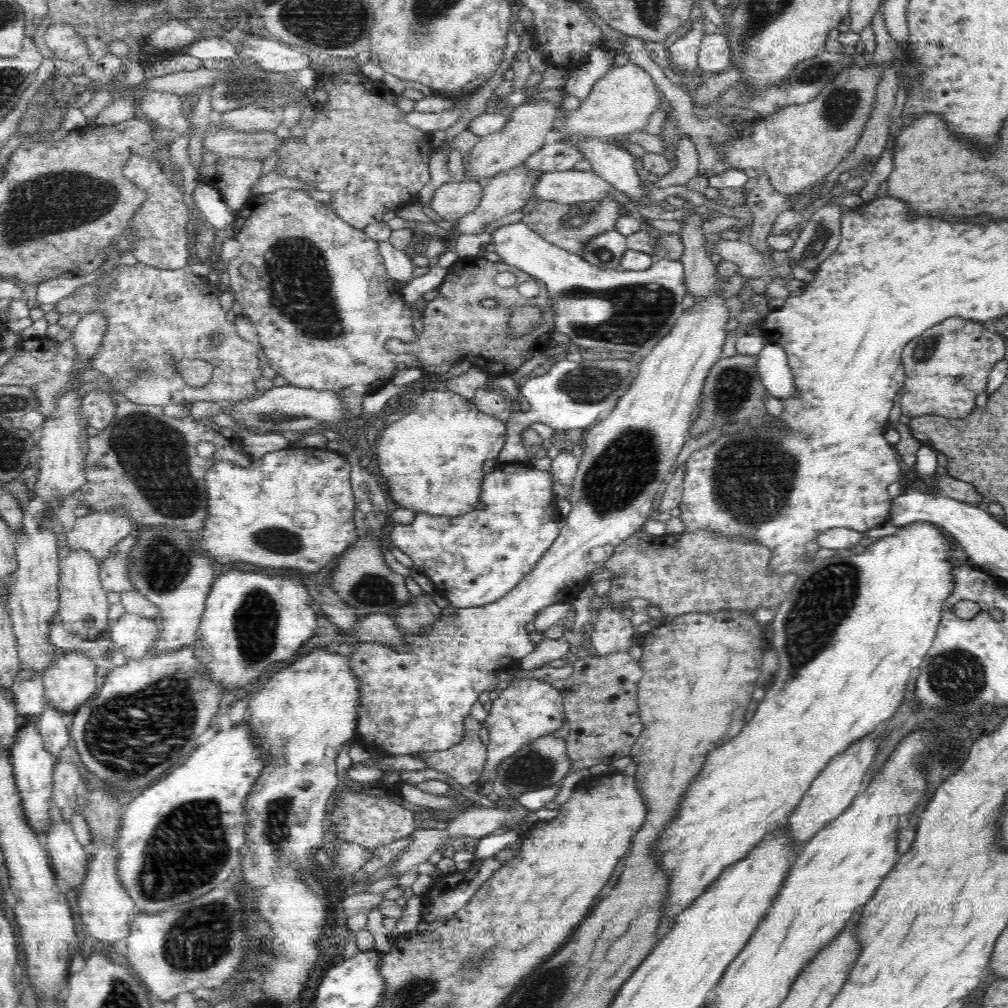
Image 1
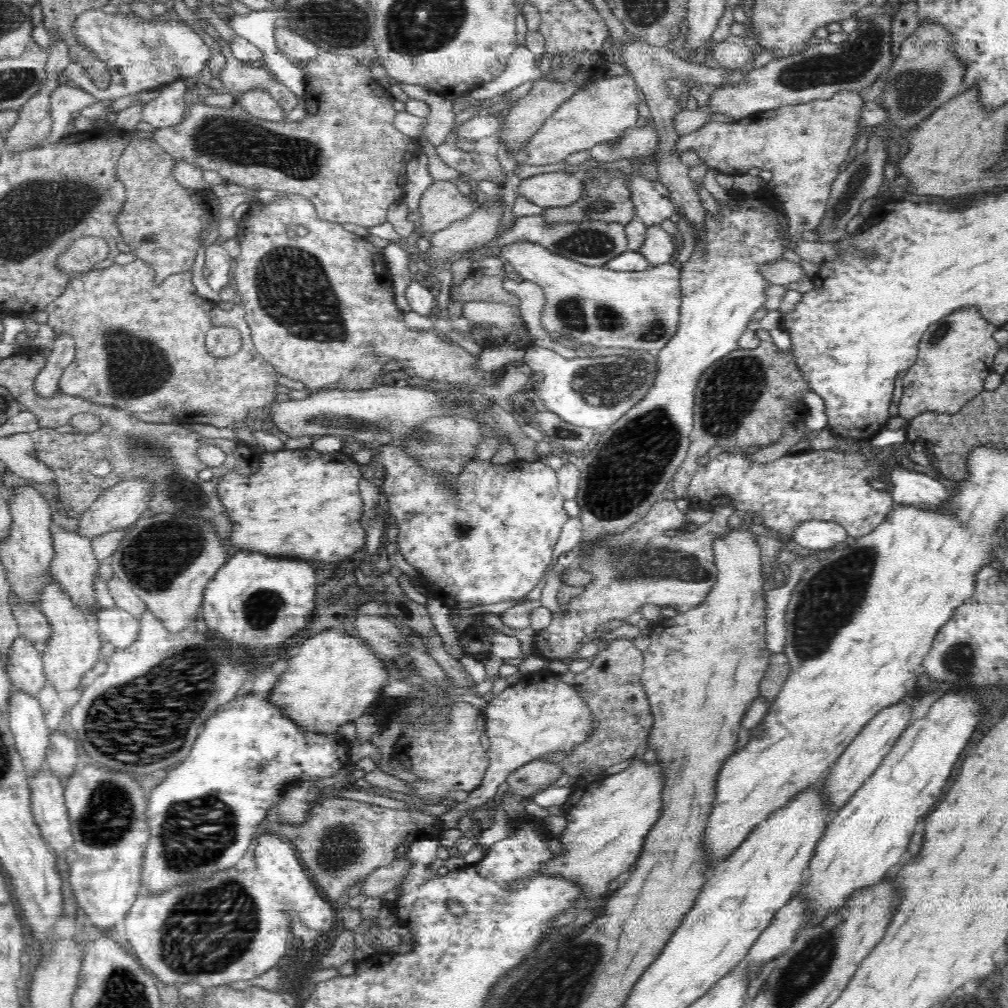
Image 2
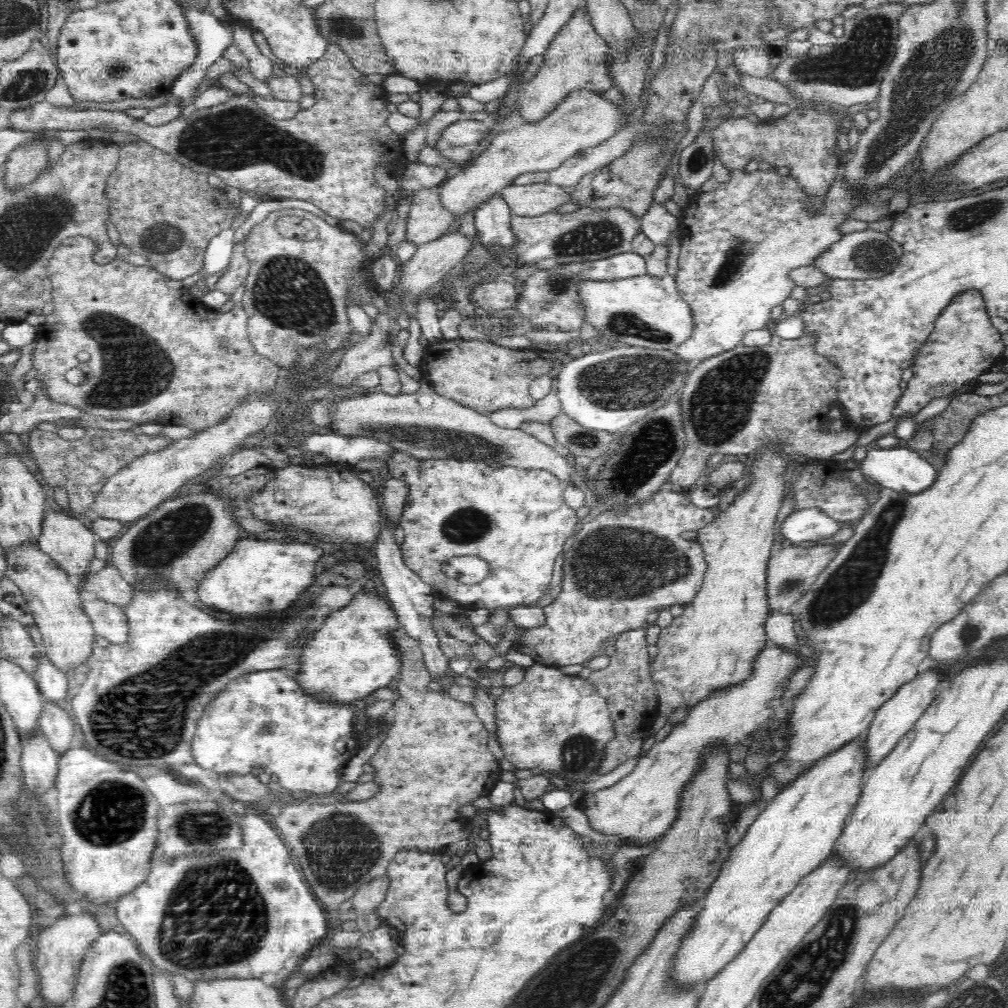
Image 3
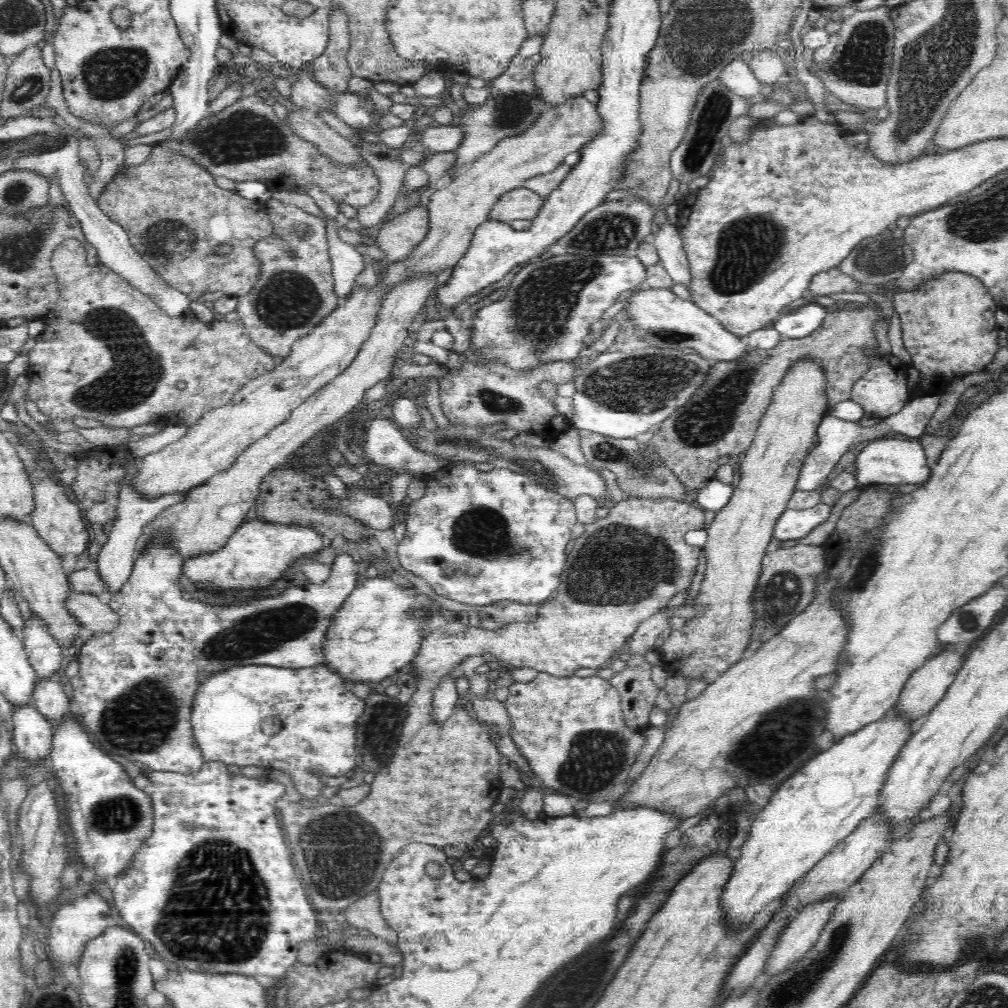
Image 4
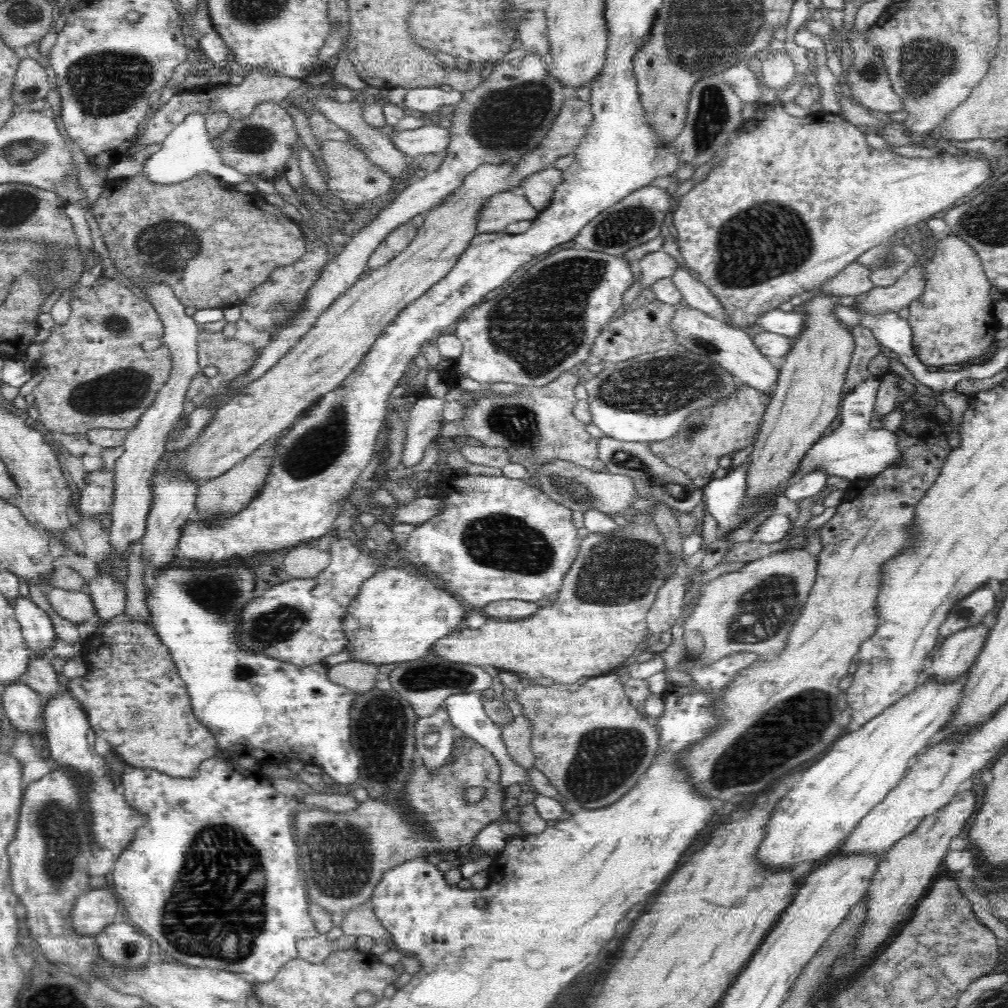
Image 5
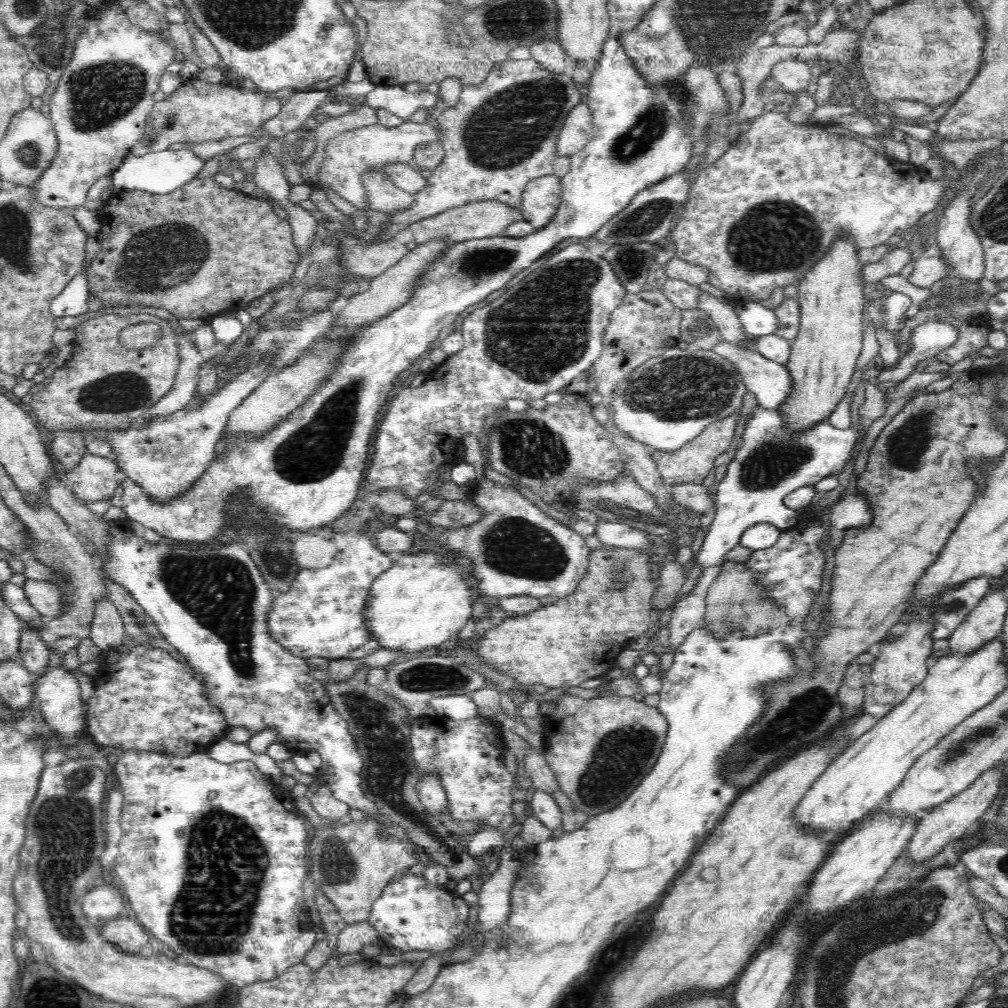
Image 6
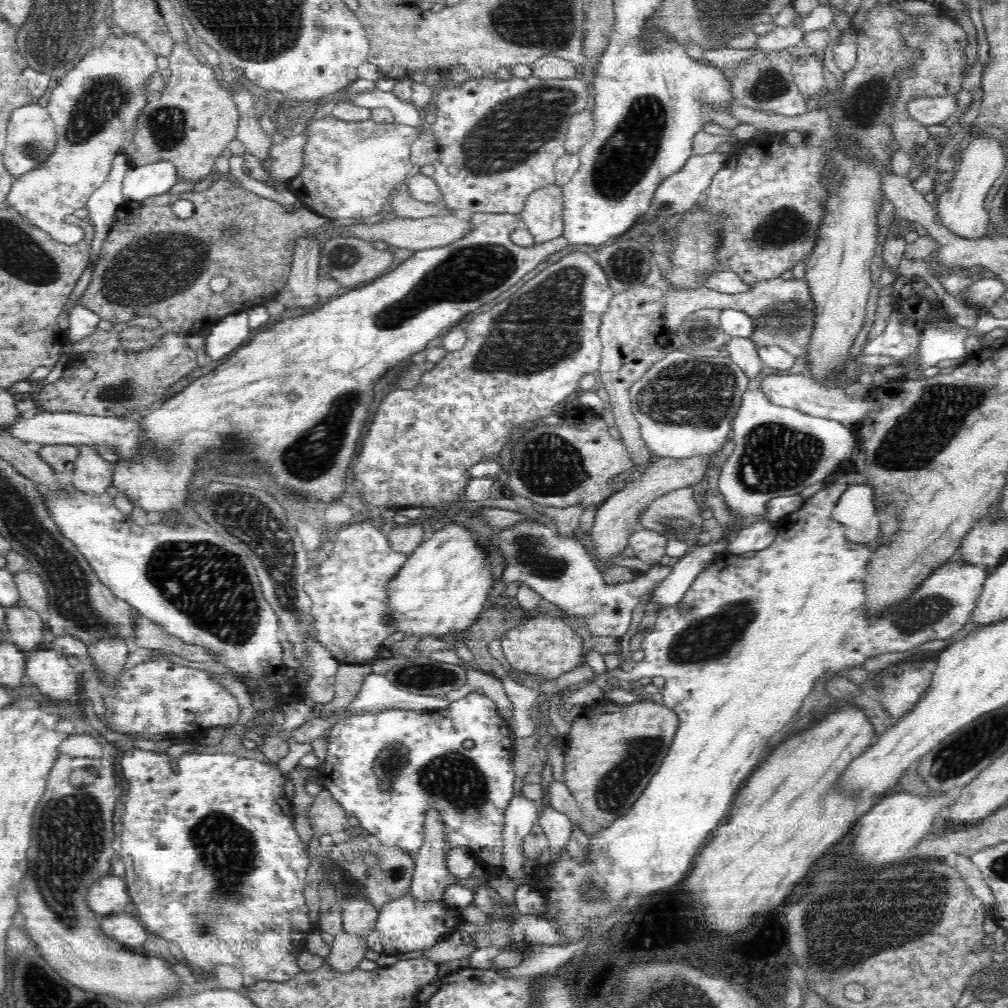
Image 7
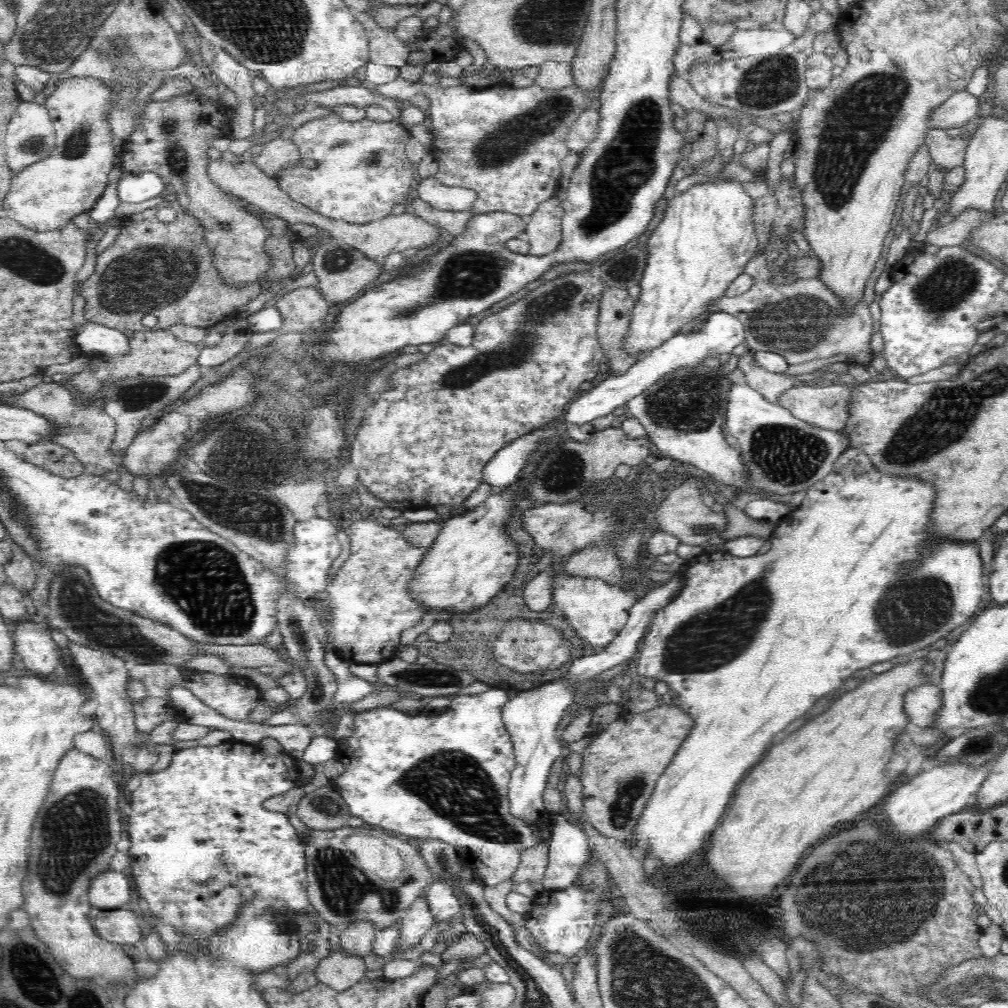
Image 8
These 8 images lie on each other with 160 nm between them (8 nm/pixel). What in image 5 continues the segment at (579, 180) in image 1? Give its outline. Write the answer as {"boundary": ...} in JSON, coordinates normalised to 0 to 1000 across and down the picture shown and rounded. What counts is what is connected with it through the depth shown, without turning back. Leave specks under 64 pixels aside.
{"boundary":[[[506,189],[498,190],[484,196],[476,206],[472,233],[501,229],[506,222],[516,218],[528,220],[535,212],[522,194],[512,194]]]}

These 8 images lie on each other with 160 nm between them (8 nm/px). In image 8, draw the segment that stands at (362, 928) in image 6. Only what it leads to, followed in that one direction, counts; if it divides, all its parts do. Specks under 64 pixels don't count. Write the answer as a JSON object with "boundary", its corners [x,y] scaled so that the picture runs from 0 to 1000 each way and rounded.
{"boundary":[[[337,938],[333,944],[327,944],[323,950],[315,954],[312,965],[316,974],[320,974],[333,984],[339,984],[362,970],[362,952],[341,945]]]}

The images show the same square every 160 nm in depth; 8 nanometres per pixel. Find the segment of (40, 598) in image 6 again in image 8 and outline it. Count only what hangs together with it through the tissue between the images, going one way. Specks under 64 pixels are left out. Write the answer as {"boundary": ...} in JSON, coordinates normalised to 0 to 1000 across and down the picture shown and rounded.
{"boundary":[[[13,539],[12,554],[3,560],[3,564],[7,569],[7,577],[14,580],[22,586],[22,589],[27,589],[33,584],[35,575],[37,574],[35,566],[35,559],[32,553],[24,547],[24,543]]]}

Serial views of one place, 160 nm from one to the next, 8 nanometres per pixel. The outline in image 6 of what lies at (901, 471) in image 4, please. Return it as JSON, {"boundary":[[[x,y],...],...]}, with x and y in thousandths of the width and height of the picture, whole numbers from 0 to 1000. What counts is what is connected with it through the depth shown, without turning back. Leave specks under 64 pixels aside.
{"boundary":[[[752,401],[744,411],[737,428],[733,440],[730,440],[727,445],[727,455],[721,460],[720,472],[712,480],[709,490],[708,515],[692,551],[689,552],[691,562],[698,564],[704,563],[707,568],[718,558],[720,548],[732,542],[736,529],[745,522],[762,518],[777,526],[790,523],[796,516],[796,508],[782,504],[778,500],[778,493],[792,484],[808,482],[815,474],[835,469],[843,452],[849,450],[846,449],[847,443],[853,437],[853,430],[849,425],[831,426],[825,424],[819,417],[808,420],[805,424],[795,428],[786,428],[778,422],[776,408],[760,406]]]}

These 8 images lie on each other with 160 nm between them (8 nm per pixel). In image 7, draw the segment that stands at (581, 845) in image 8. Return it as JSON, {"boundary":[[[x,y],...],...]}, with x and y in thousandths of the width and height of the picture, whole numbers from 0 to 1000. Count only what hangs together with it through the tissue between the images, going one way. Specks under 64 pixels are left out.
{"boundary":[[[543,797],[537,798],[537,810],[534,817],[538,820],[545,835],[546,855],[556,853],[556,845],[563,843],[567,827],[567,814]]]}

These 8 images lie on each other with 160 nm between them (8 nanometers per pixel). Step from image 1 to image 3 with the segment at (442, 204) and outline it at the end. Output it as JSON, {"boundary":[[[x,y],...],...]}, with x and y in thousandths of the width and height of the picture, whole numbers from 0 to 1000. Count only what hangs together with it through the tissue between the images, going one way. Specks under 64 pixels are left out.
{"boundary":[[[435,183],[411,191],[403,216],[402,240],[417,245],[439,234],[450,222],[452,215],[438,205],[437,188],[438,183]]]}

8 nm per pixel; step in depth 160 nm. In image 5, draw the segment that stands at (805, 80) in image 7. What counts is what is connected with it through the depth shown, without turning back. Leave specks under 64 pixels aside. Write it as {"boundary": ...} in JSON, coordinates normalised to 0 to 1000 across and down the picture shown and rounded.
{"boundary":[[[761,51],[756,62],[754,77],[759,84],[776,90],[791,77],[790,64],[778,51]]]}

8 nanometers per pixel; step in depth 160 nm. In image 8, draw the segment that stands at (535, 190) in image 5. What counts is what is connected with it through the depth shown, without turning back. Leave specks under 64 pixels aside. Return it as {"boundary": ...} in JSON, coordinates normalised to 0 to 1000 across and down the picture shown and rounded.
{"boundary":[[[549,195],[538,200],[530,213],[524,217],[520,231],[525,240],[526,253],[542,253],[557,242],[557,222],[561,209],[559,200]]]}

